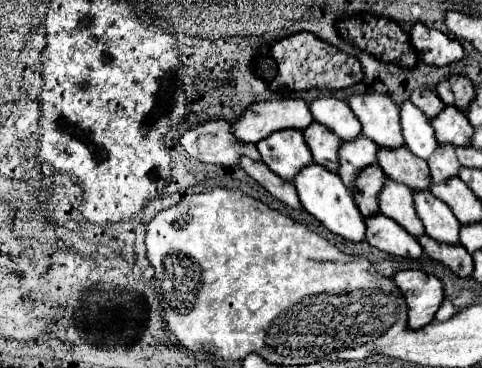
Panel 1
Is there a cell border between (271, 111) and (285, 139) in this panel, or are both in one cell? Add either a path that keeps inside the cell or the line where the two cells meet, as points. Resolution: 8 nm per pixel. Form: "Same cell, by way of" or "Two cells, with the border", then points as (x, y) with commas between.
Two cells, with the border (256, 144), (260, 142), (262, 138), (267, 138), (270, 134), (273, 134), (278, 130), (296, 128), (296, 130), (302, 131)

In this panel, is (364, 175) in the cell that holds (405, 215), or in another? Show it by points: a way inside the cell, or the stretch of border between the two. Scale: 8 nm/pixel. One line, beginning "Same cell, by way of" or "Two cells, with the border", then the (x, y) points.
Two cells, with the border (379, 211), (378, 194), (380, 194), (380, 190), (382, 190), (382, 186), (384, 185), (384, 182), (386, 181), (387, 177)

